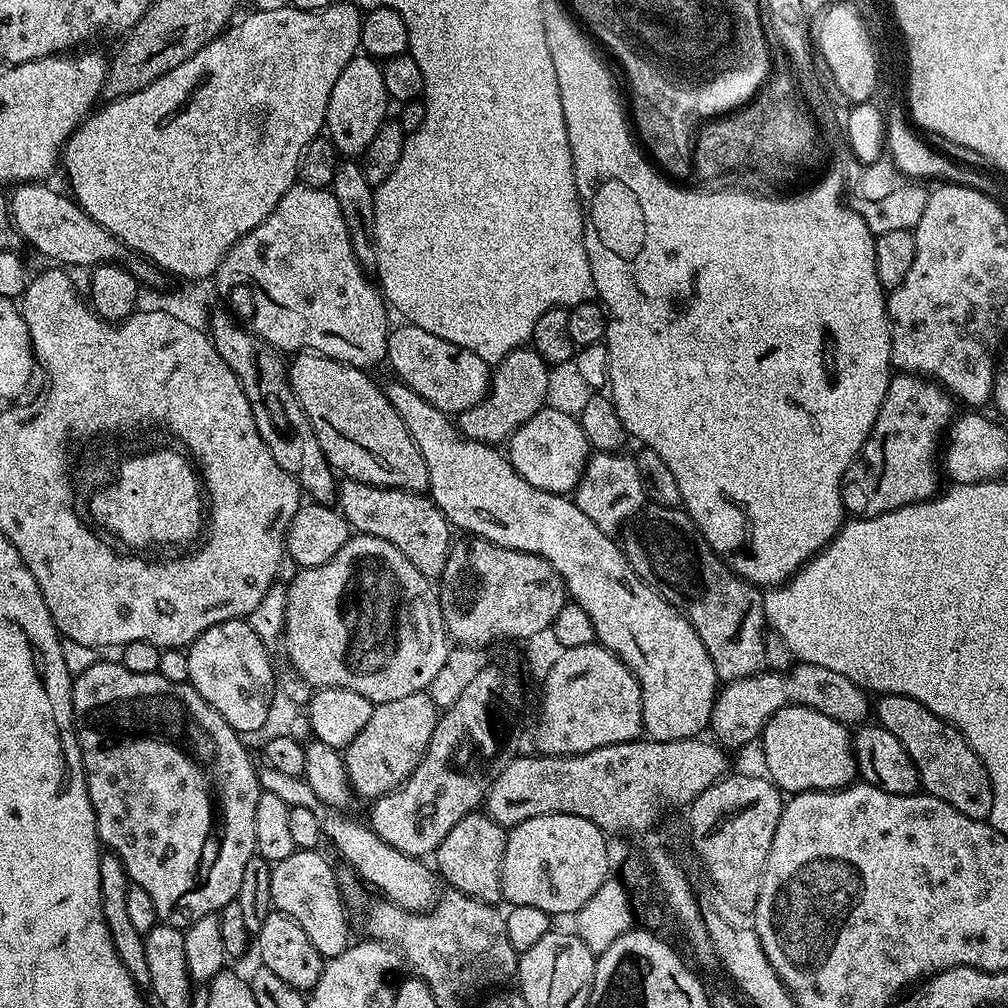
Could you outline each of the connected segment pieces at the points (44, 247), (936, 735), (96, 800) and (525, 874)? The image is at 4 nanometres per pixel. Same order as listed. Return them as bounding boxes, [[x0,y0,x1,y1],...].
[[11,182,162,285],[874,694,994,820],[72,662,261,929],[500,812,610,914]]

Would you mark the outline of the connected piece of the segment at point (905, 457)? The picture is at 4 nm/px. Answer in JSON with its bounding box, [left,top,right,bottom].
[840,374,954,518]

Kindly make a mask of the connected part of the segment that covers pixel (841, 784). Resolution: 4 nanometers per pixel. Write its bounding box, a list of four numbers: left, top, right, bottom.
[763,704,857,793]

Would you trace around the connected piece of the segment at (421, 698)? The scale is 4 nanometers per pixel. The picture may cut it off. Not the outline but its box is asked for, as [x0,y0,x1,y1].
[342,691,438,802]

